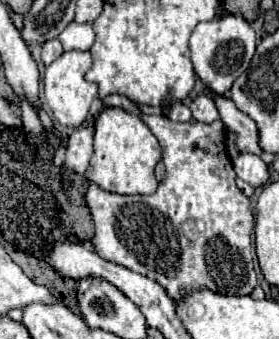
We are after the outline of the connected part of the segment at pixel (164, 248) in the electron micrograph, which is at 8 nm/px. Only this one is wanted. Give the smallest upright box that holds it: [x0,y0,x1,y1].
[86,112,256,302]

